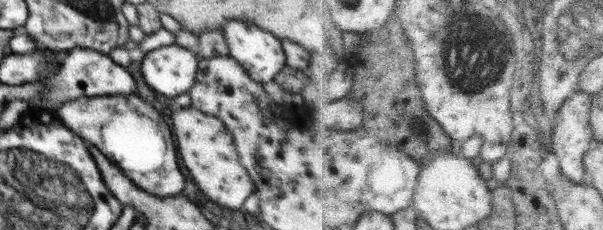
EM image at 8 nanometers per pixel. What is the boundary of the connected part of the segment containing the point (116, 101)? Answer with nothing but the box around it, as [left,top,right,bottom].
[56,95,185,196]

